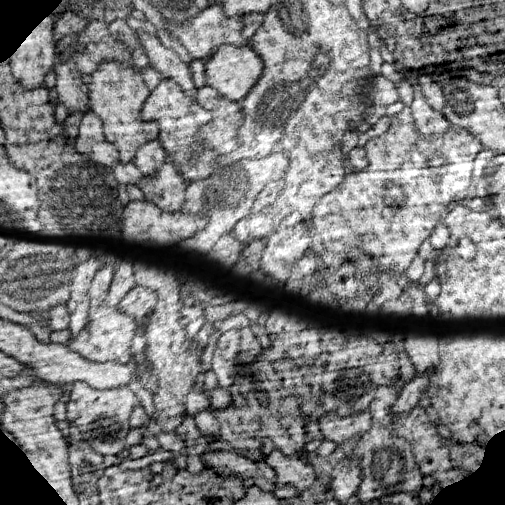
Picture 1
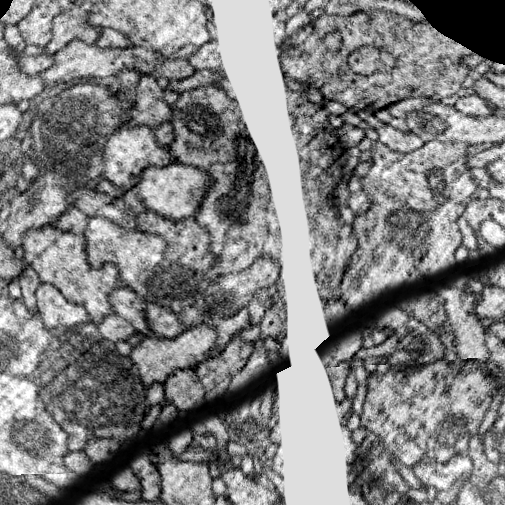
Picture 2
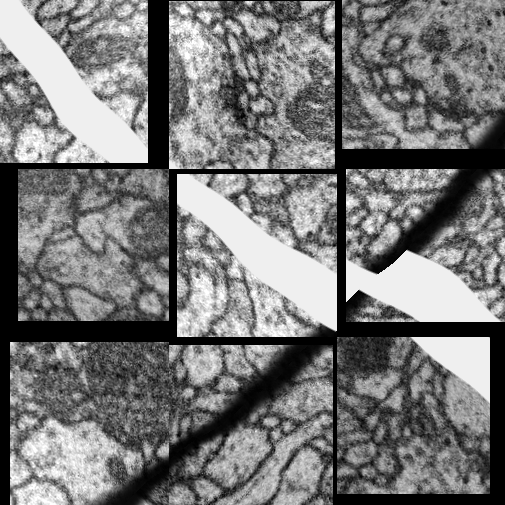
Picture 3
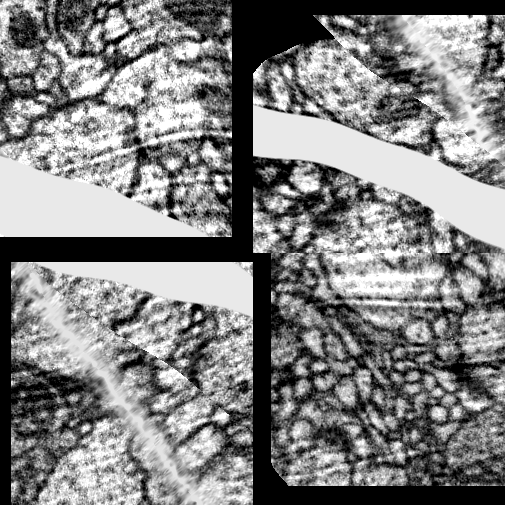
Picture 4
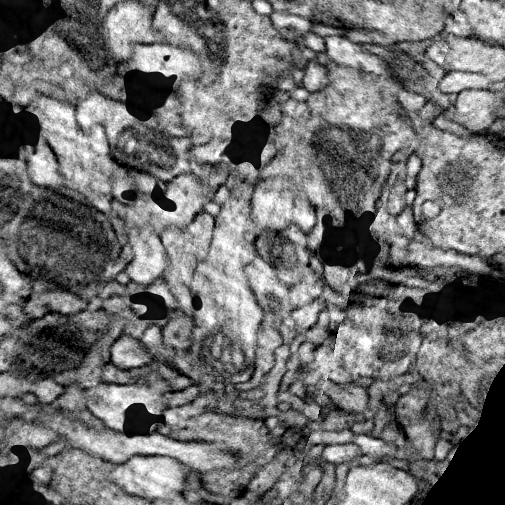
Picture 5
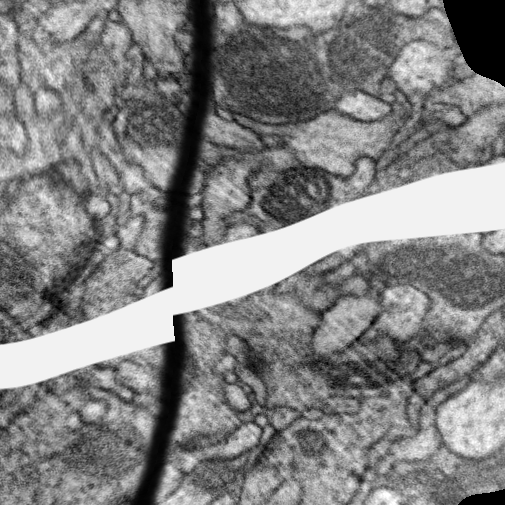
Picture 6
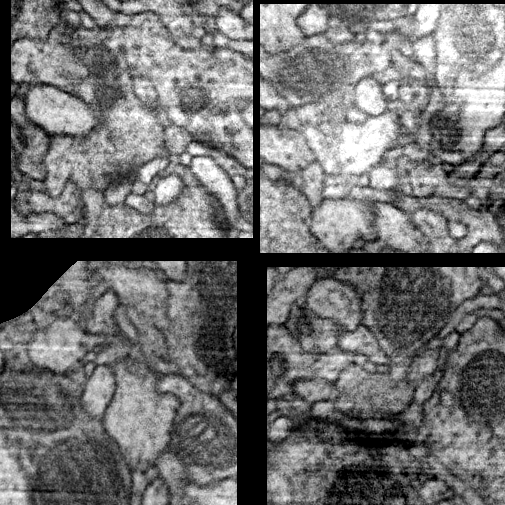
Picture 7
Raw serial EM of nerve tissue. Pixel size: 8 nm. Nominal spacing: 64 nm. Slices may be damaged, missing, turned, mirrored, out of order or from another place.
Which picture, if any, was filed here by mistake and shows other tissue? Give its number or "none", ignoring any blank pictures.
4

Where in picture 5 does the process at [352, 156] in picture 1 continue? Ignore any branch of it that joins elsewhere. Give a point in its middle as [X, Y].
[296, 109]

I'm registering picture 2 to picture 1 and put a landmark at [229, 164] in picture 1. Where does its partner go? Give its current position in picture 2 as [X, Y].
[208, 285]

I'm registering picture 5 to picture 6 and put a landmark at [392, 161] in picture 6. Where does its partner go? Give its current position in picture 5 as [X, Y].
[64, 92]

